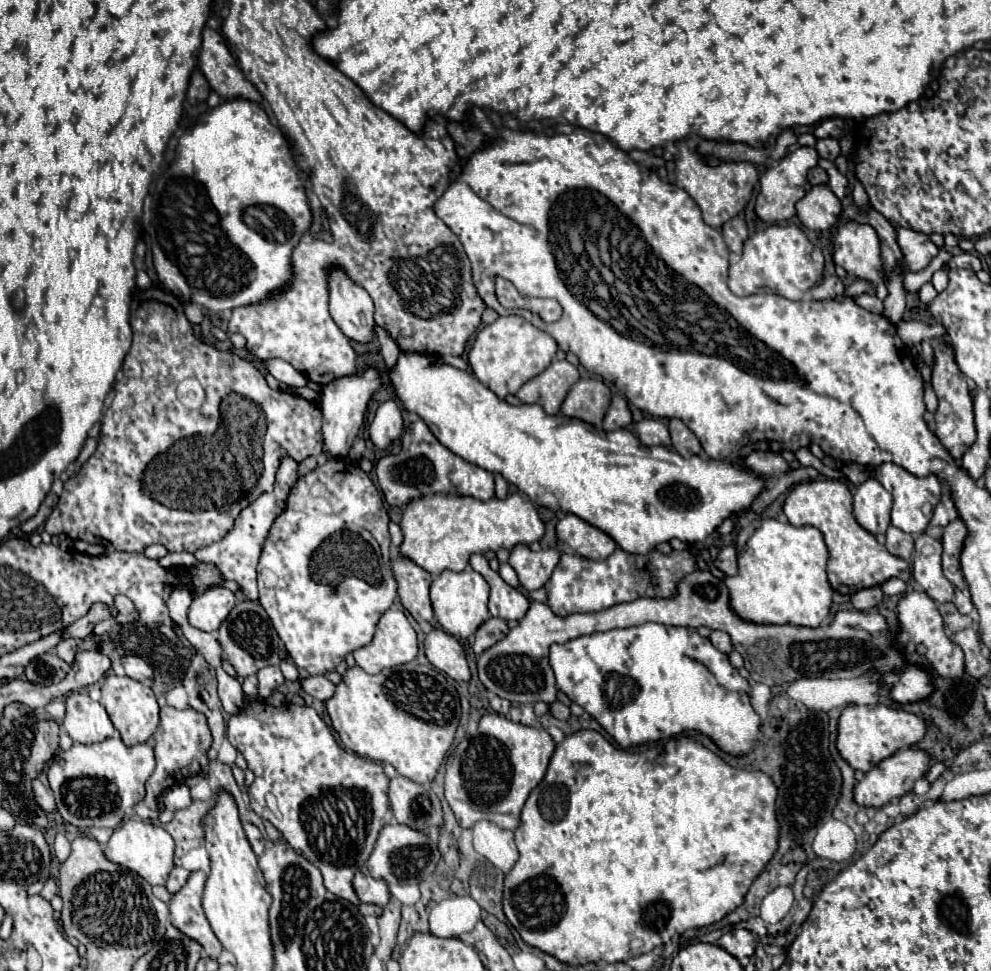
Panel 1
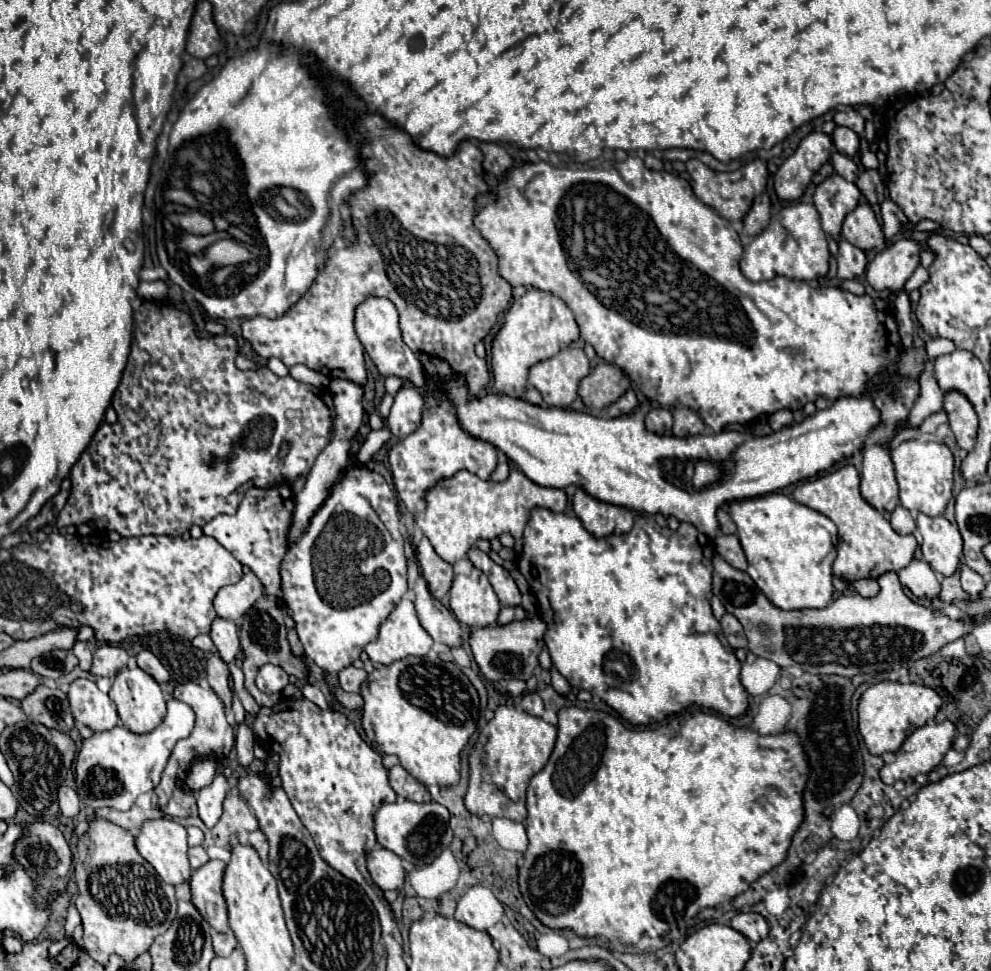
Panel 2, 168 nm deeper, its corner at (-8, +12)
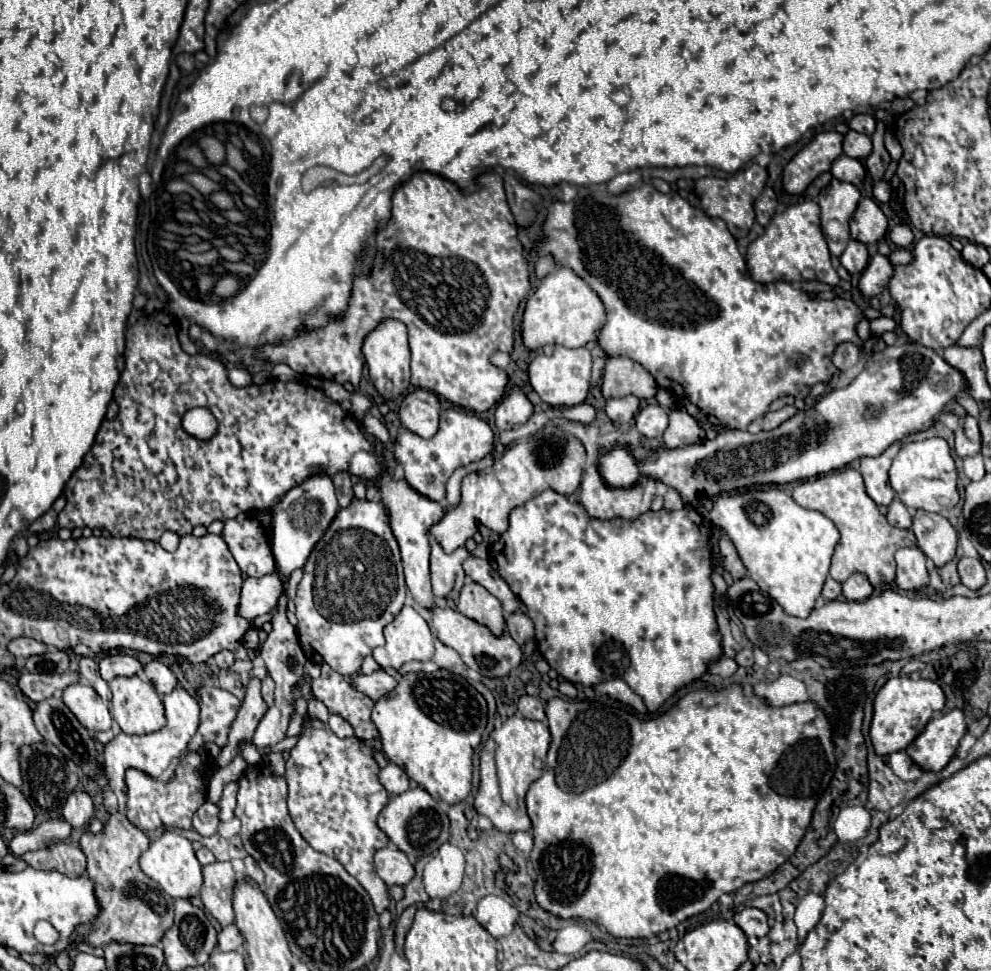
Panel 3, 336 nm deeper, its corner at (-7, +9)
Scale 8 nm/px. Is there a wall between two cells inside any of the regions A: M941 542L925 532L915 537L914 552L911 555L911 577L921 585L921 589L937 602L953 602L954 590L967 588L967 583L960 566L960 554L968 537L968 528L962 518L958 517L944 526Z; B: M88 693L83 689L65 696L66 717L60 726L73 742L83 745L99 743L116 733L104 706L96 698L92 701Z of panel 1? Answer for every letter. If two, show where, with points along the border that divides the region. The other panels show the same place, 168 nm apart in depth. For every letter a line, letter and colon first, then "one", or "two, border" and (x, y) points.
A: two, border (941, 542), (942, 571), (954, 588)
B: one

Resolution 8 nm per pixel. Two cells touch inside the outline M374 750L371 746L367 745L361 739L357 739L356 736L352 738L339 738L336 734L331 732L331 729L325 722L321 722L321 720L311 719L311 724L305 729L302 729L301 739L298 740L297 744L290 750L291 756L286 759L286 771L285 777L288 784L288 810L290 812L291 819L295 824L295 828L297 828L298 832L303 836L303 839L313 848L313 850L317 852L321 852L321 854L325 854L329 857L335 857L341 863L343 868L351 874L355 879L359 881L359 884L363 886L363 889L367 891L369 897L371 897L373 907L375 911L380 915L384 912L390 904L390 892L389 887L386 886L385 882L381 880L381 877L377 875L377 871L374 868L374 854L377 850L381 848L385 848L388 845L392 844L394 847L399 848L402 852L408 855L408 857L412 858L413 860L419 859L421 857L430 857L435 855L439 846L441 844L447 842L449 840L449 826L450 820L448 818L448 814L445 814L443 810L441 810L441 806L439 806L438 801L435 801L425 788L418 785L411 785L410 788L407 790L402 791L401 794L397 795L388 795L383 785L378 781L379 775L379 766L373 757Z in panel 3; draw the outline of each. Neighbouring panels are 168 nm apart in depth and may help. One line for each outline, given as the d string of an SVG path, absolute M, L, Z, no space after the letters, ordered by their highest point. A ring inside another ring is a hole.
M311 719L311 724L308 727L305 727L305 729L302 729L301 733L301 739L298 740L297 744L290 750L291 756L289 756L288 759L286 759L286 771L285 771L285 777L288 784L288 810L290 812L291 819L293 820L295 824L295 828L297 828L298 832L303 836L303 839L313 848L313 850L317 852L321 852L321 854L325 854L329 857L335 857L341 863L343 868L351 874L355 879L359 881L359 884L363 886L363 889L367 891L367 894L369 894L369 897L371 897L373 907L375 908L375 911L380 915L382 912L384 912L390 904L390 892L389 887L386 886L385 882L381 880L381 877L377 875L377 871L374 868L374 854L377 852L377 850L380 850L381 848L385 848L388 845L390 845L389 837L387 837L387 834L383 832L383 830L380 830L378 824L377 824L377 817L379 813L381 813L382 807L386 805L386 802L389 801L390 795L386 792L385 788L383 788L383 785L378 781L378 775L379 775L379 766L377 766L377 763L373 757L374 750L371 748L371 746L367 745L364 741L361 741L361 739L357 739L356 736L353 736L352 738L339 738L336 736L336 734L333 734L331 732L331 729L325 722L321 722L321 720L315 720Z
M411 785L401 794L390 795L377 817L377 824L387 834L390 843L413 860L435 855L439 846L449 840L449 821L448 814L441 810L438 801L418 785Z

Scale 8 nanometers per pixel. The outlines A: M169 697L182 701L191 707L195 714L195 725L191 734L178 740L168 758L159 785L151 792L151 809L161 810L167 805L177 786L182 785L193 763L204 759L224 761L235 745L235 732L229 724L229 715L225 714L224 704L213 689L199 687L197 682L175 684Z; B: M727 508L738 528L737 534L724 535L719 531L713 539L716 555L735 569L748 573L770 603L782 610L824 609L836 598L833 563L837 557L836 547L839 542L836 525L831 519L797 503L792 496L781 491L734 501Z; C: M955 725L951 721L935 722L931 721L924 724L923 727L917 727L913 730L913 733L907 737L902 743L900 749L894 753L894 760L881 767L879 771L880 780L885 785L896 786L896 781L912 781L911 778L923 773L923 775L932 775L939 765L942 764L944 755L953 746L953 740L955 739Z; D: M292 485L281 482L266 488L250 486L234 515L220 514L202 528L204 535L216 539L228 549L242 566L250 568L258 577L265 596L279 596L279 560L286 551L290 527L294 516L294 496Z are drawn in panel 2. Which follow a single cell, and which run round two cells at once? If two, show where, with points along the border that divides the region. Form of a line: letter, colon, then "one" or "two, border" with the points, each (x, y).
A: one
B: two, border (737, 534), (737, 539), (745, 554), (747, 563), (745, 572)
C: one
D: one

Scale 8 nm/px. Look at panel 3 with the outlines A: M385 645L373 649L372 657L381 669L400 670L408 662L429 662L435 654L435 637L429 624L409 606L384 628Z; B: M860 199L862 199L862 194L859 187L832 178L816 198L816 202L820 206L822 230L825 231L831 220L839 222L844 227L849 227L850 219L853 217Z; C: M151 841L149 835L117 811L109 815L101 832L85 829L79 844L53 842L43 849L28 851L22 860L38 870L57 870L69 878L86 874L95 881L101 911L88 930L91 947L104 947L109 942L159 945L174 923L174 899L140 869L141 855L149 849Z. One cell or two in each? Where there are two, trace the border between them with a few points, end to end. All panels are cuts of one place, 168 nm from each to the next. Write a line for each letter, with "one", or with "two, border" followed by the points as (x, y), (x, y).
A: one
B: one
C: two, border (79, 844), (86, 859), (85, 873)

